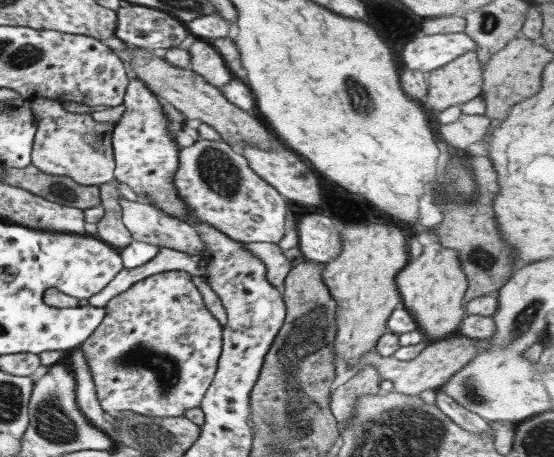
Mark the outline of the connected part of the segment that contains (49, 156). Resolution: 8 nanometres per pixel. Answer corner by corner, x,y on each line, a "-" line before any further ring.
35,98
30,101
37,121
37,133
32,145
31,164
43,173
67,176
81,185
100,186
114,178
115,160
111,143
115,125
101,123
91,114
66,111
61,102

